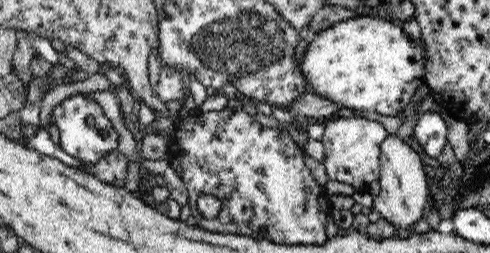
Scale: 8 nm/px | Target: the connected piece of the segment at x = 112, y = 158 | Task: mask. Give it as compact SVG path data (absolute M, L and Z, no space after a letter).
M114 149L114 151L106 153L100 161L87 164L87 166L88 168L80 170L96 176L107 184L124 188L126 173L128 173L128 159L120 150Z

